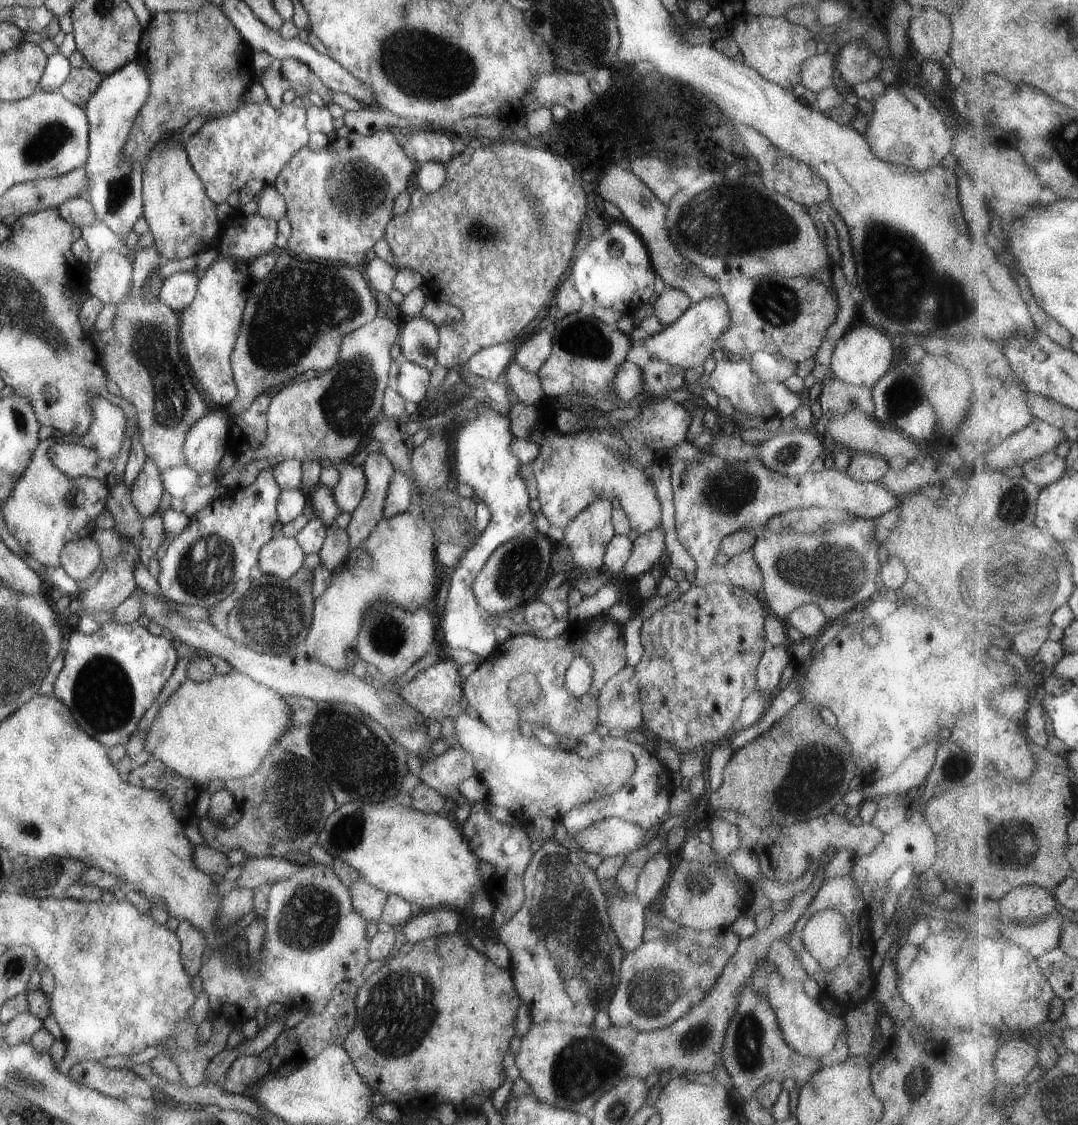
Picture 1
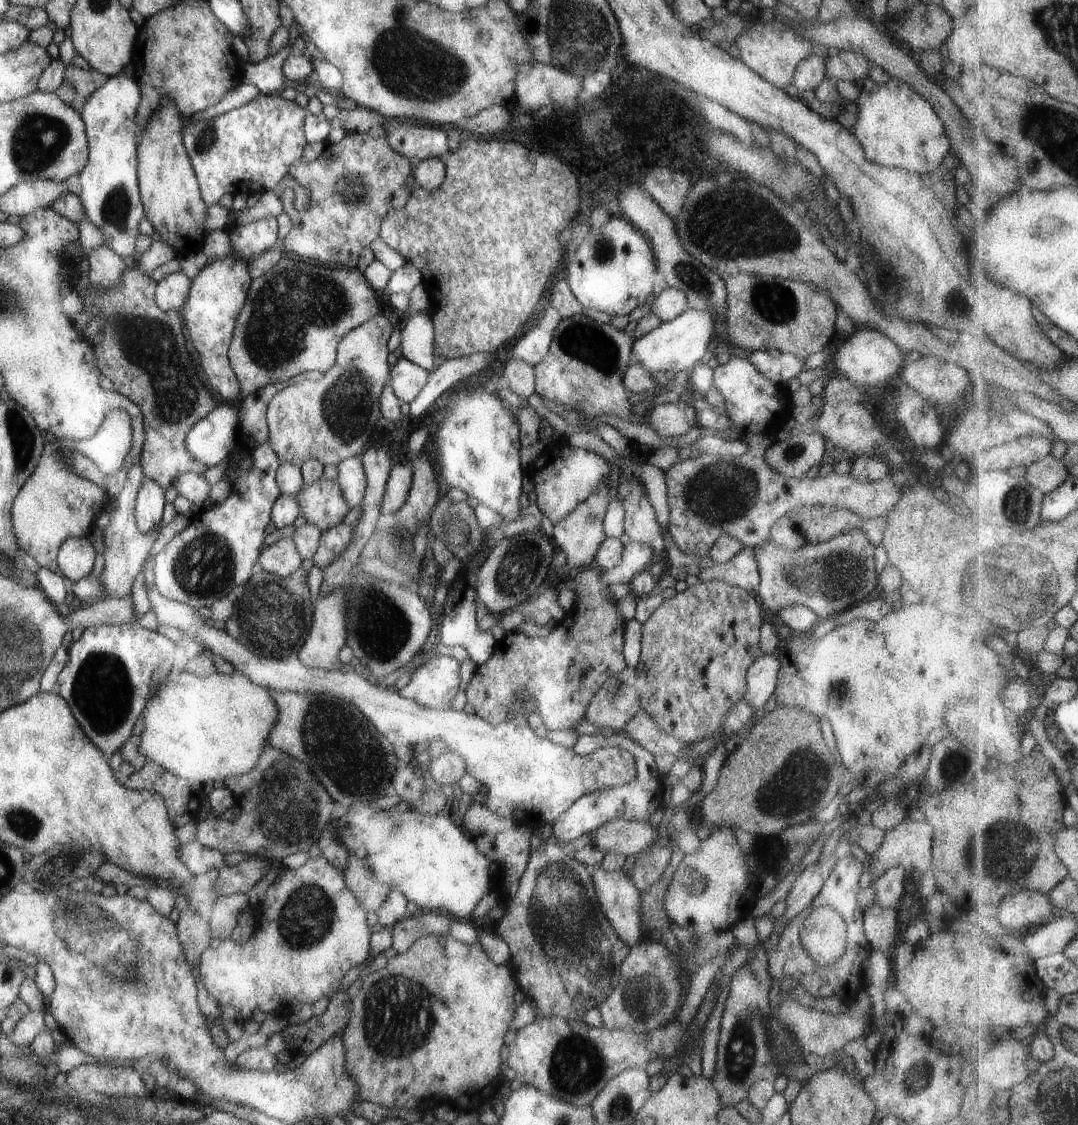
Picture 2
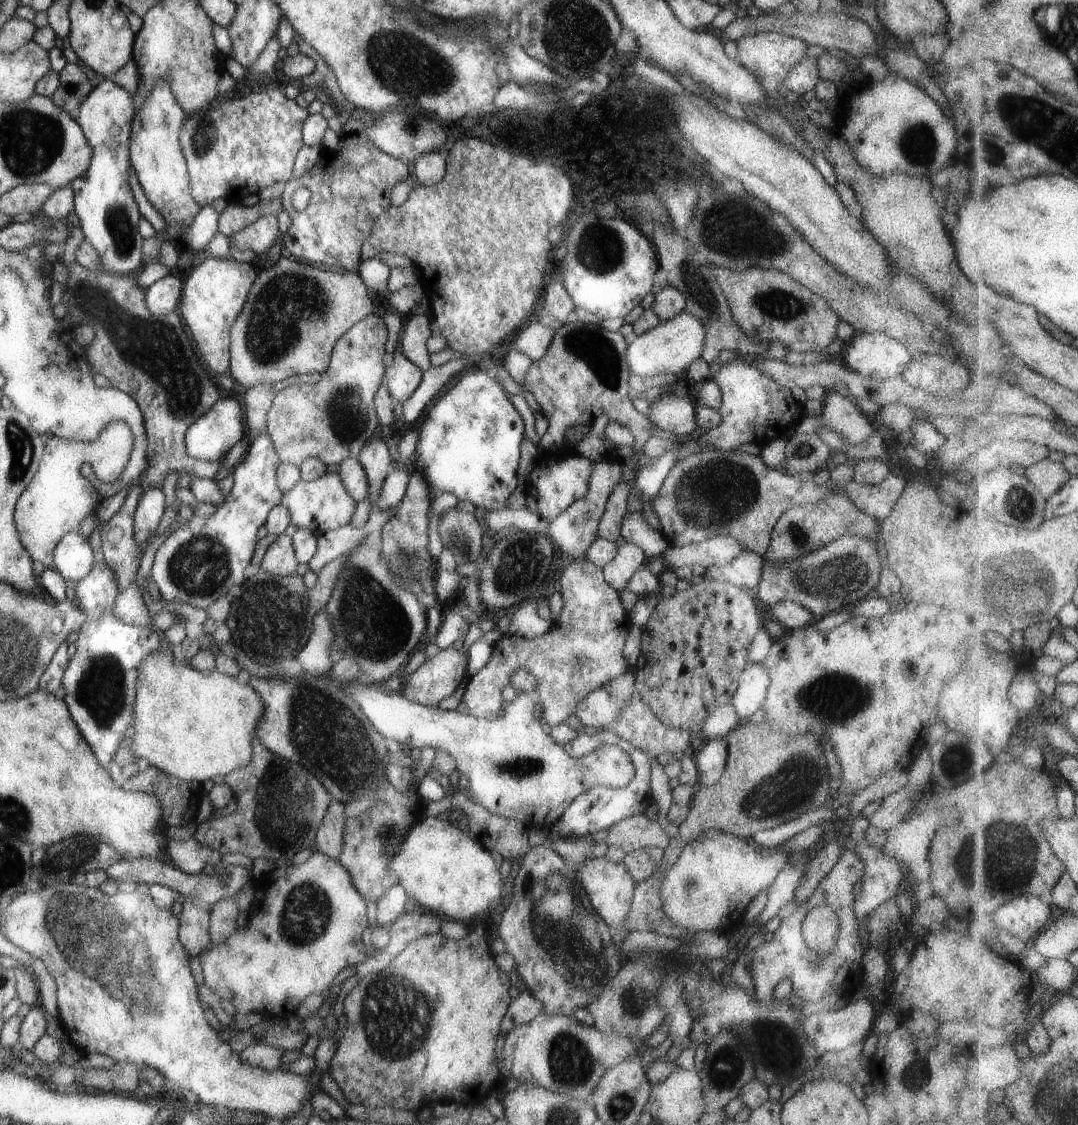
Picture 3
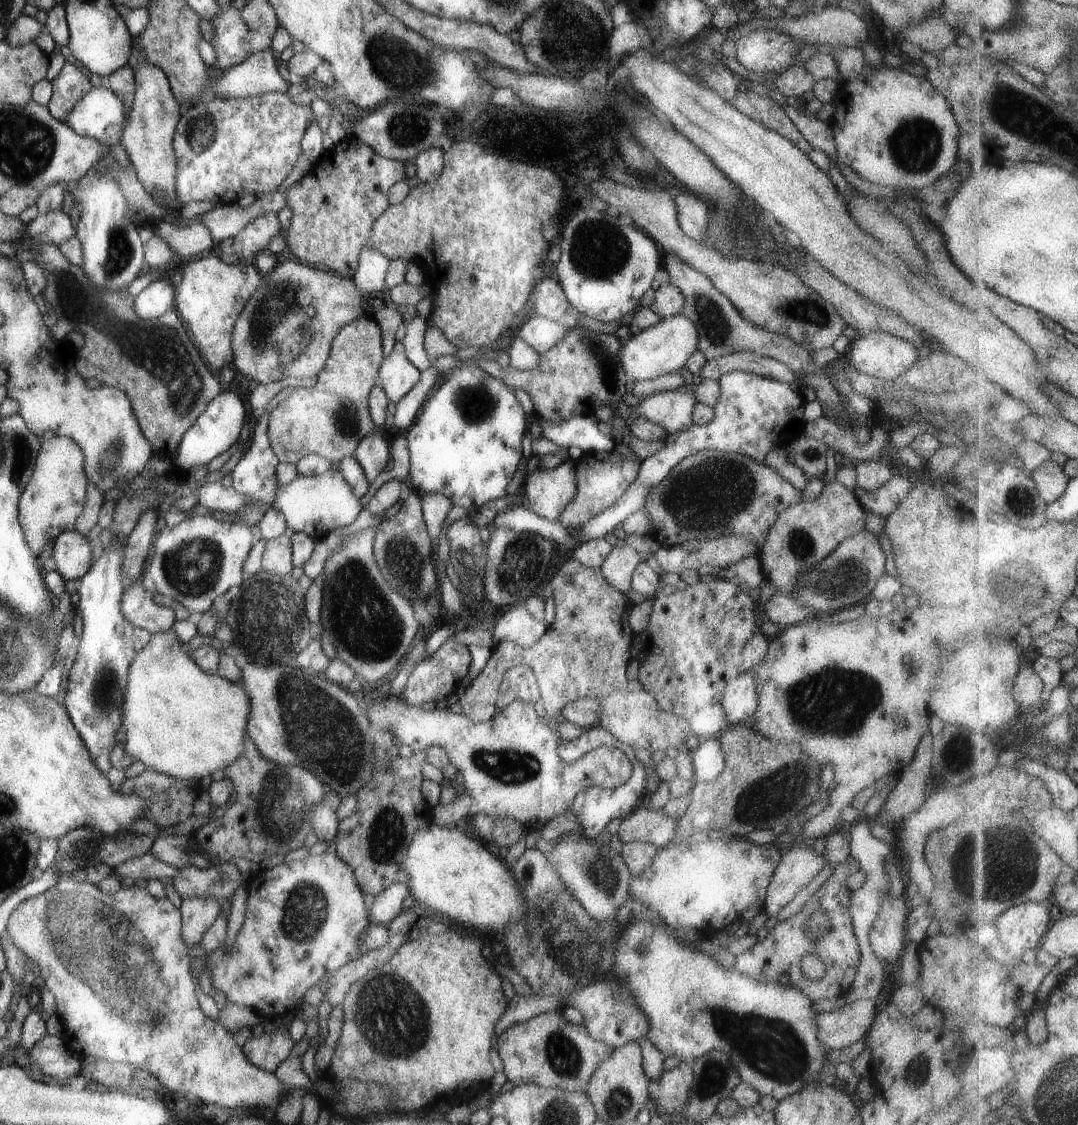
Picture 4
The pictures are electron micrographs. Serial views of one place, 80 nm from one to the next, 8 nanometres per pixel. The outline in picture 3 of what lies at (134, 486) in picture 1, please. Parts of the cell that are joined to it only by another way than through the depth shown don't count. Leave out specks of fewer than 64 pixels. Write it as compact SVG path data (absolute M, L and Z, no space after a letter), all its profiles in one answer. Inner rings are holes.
M151 487L140 494L133 515L133 540L137 544L145 544L149 536L152 536L164 510L161 488Z

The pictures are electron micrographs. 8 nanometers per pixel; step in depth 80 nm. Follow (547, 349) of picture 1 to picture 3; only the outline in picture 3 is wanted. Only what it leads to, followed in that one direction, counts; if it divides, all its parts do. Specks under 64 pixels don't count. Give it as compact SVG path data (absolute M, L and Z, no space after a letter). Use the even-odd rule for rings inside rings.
M529 318L529 324L523 327L513 340L514 348L521 354L527 355L532 362L541 358L551 342L553 331L539 324L538 318Z

